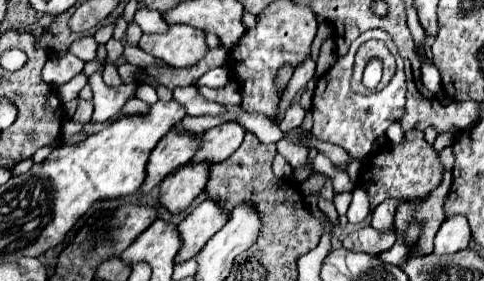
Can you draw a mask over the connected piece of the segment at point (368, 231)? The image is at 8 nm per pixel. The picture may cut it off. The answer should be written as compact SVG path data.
M365 226L353 234L349 234L343 240L343 248L351 252L367 252L371 256L377 256L383 250L389 250L395 242L395 230L389 228L385 232L375 230L373 226Z

